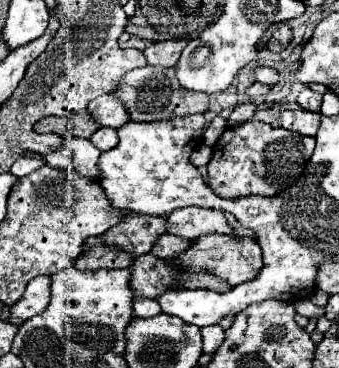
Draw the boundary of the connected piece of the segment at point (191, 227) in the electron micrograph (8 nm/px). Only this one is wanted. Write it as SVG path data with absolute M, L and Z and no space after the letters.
M191 206L191 208L181 208L177 212L171 212L167 216L167 234L195 240L201 234L209 234L209 232L233 236L221 210L205 210L205 208Z

